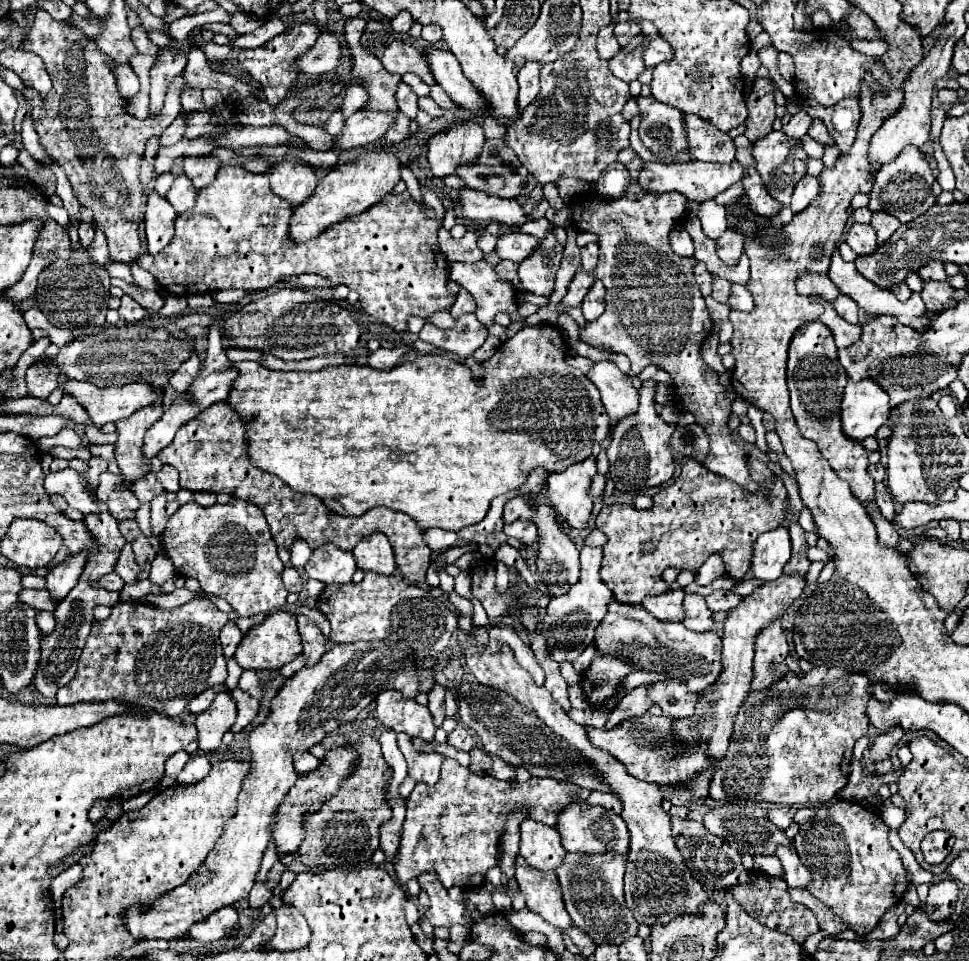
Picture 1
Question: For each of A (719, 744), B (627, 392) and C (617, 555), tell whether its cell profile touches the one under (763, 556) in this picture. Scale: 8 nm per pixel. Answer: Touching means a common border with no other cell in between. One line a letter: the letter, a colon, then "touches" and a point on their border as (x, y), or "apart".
A: touches (775, 579)
B: apart
C: touches (756, 539)

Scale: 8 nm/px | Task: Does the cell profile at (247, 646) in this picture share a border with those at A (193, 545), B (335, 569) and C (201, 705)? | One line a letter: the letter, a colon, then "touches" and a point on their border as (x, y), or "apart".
A: touches (277, 611)
B: apart
C: apart

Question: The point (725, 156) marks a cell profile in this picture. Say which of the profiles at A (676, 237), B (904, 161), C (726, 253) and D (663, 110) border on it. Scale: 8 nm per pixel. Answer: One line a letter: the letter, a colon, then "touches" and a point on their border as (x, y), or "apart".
A: apart
B: apart
C: apart
D: touches (686, 134)

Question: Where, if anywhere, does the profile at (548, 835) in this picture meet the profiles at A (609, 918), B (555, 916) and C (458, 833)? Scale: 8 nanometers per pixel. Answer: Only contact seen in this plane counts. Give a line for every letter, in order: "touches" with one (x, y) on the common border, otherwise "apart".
A: touches (562, 862)
B: touches (534, 866)
C: touches (540, 822)

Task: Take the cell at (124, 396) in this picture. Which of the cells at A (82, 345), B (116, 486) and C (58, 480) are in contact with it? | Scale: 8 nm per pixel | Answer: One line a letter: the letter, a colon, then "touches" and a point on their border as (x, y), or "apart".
A: touches (113, 386)
B: apart
C: apart

